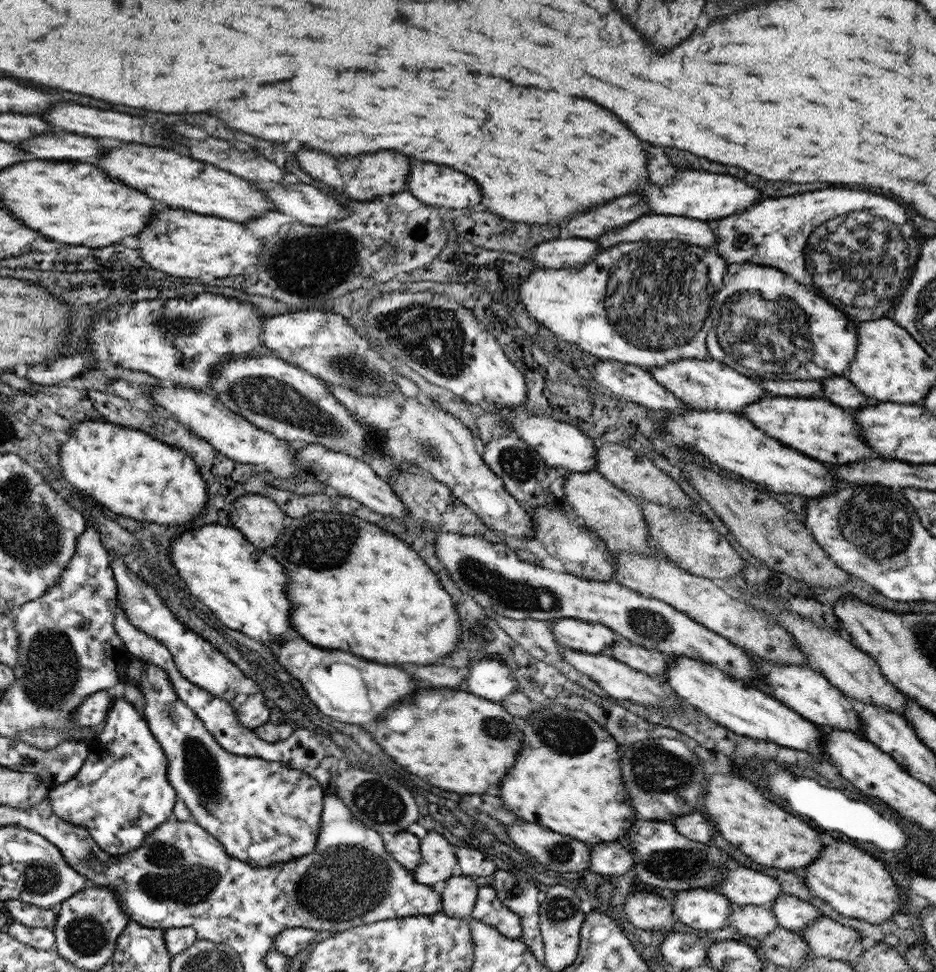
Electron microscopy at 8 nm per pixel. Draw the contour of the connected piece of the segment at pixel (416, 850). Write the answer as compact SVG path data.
M407 830L386 837L385 847L396 862L411 872L422 860L421 840Z

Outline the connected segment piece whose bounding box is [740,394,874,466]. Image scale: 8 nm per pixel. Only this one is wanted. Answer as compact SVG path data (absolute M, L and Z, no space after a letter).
M766 394L758 401L746 405L740 413L763 431L769 438L779 441L784 447L796 450L814 461L828 466L849 464L856 460L868 460L874 456L862 442L858 426L852 420L852 410L838 408L824 398L809 399Z

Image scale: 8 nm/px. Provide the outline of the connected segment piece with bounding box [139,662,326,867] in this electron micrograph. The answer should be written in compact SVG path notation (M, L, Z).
M148 662L147 666L139 688L144 694L143 717L166 752L171 785L178 791L178 799L182 799L190 810L193 821L219 839L229 855L240 859L240 862L248 862L250 866L279 866L310 854L318 844L326 796L319 779L282 761L232 754L220 746L195 711L180 700L168 671L155 663Z

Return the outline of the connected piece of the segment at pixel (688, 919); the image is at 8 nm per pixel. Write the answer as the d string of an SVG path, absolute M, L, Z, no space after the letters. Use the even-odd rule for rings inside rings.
M710 889L676 891L672 898L673 914L692 929L719 931L727 926L732 903L724 894Z

